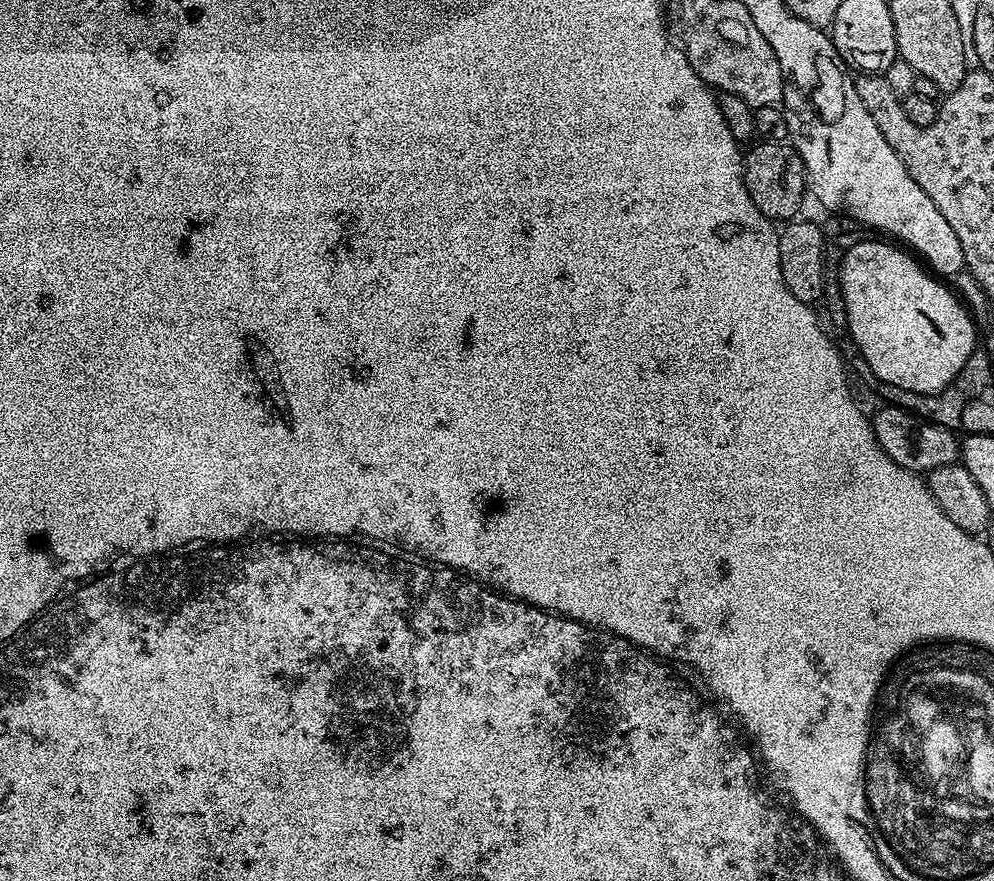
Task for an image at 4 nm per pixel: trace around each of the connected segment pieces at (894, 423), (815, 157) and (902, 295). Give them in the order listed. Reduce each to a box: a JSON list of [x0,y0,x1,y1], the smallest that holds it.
[[871,406,961,474],[776,12,964,278],[838,238,977,396]]

